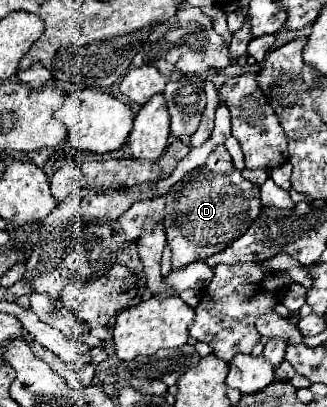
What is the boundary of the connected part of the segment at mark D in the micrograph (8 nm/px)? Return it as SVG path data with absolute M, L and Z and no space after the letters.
M218 145L210 153L206 165L186 173L166 193L164 231L172 251L172 269L182 269L188 263L208 259L226 249L256 219L260 207L258 187L240 175L226 147Z

